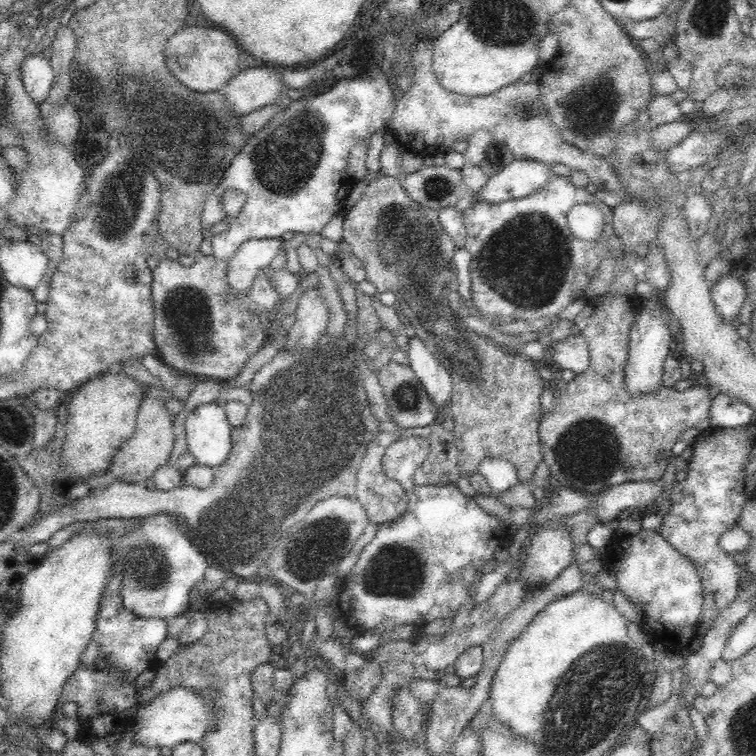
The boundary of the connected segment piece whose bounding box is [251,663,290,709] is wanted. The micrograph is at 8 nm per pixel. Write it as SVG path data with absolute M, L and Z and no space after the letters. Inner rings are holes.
M270 663L258 666L251 677L253 684L254 696L260 698L265 706L278 704L282 709L290 702L290 693L287 690L276 688L274 686L274 674L276 665Z

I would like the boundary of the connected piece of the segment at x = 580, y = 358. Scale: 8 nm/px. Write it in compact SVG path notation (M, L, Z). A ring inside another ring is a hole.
M580 334L570 335L563 341L556 341L552 344L551 348L547 350L547 358L545 361L537 365L541 366L542 364L549 364L552 368L558 367L562 370L572 370L572 372L580 374L584 372L590 364L590 351L588 345Z

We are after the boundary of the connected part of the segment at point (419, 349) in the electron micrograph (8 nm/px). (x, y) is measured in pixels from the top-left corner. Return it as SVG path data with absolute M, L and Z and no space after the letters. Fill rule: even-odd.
M417 336L409 338L408 365L428 393L432 403L441 411L450 400L453 382L448 369L426 348Z

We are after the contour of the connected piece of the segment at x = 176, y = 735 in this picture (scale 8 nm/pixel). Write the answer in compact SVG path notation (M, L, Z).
M175 686L153 698L148 704L139 705L131 726L135 744L146 748L171 748L184 742L202 742L211 724L211 710L189 688Z

